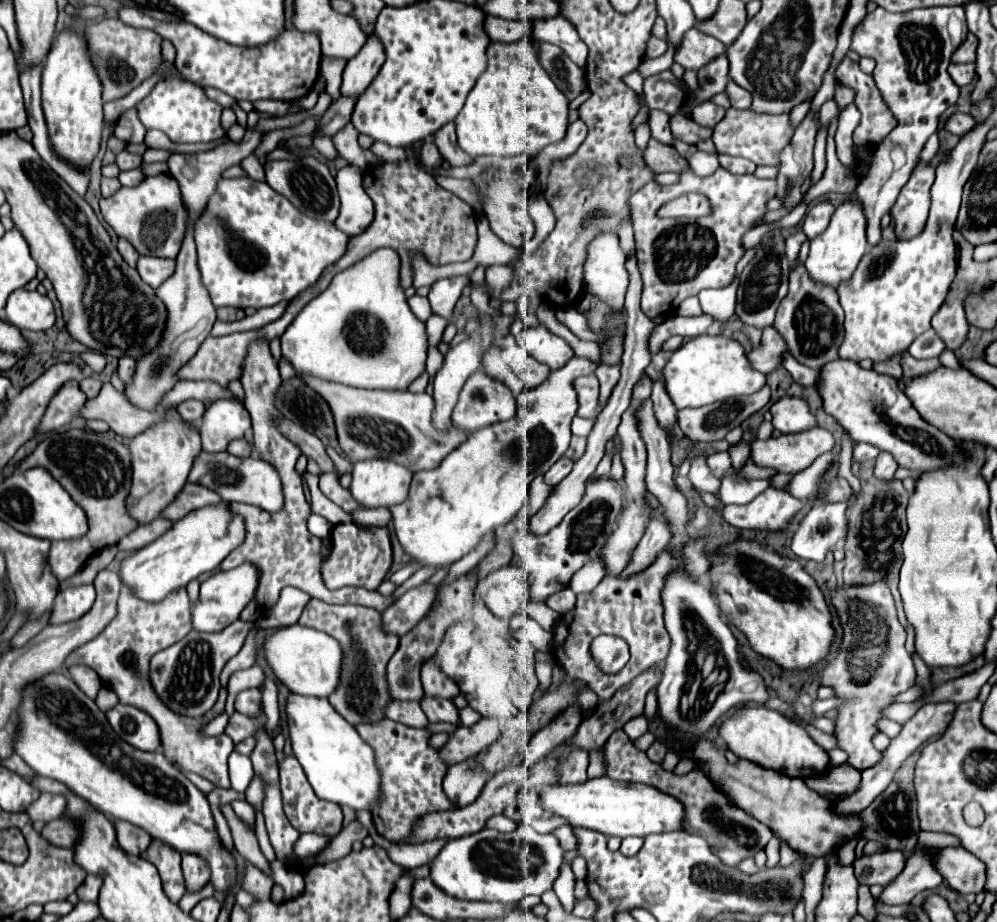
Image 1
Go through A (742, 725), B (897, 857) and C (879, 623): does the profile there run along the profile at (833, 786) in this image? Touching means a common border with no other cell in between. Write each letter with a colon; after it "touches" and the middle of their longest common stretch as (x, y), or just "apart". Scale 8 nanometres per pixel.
A: touches (818, 775)
B: apart
C: touches (853, 766)

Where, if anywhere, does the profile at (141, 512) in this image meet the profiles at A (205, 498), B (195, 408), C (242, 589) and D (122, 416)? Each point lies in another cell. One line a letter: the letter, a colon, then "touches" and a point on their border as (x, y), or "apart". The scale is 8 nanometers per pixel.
A: touches (174, 499)
B: touches (180, 416)
C: apart
D: touches (149, 427)

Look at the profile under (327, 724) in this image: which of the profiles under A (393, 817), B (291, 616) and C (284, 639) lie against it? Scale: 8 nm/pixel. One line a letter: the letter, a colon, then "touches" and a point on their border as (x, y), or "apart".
A: touches (375, 763)
B: apart
C: touches (310, 695)

